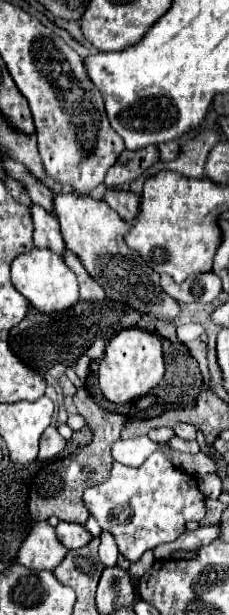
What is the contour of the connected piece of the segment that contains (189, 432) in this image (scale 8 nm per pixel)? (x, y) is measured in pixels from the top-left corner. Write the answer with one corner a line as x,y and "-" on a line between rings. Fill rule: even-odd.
178,423
178,425
174,427
174,431
176,431
176,435
178,435
178,437
182,437
182,439
186,439
186,441
196,439
196,427
194,427
194,425

